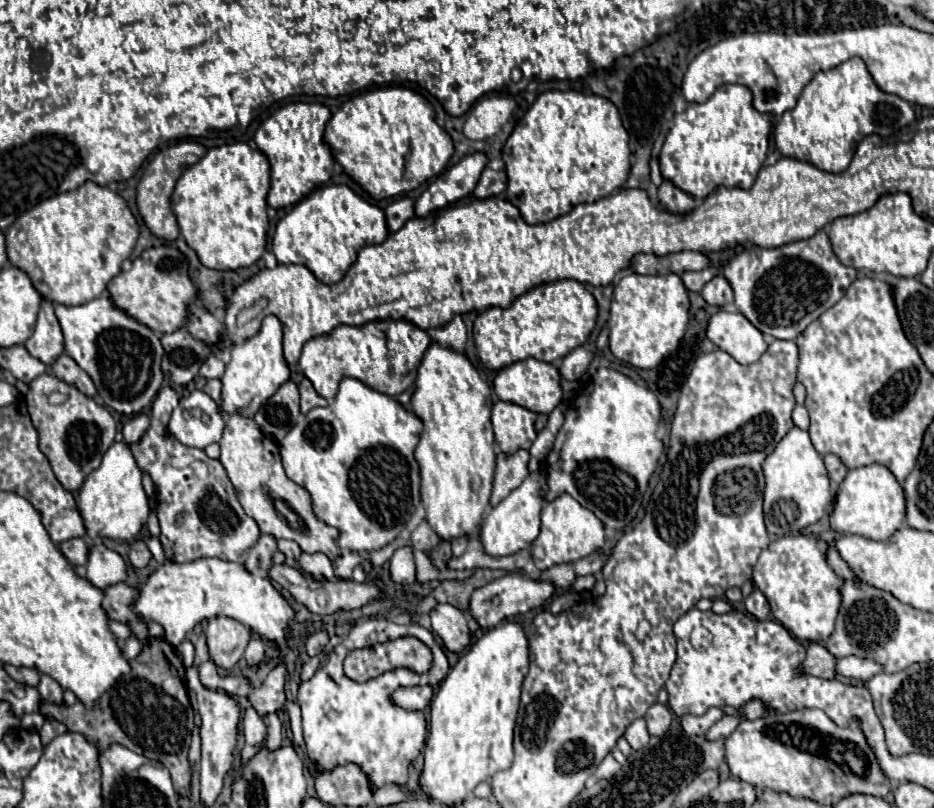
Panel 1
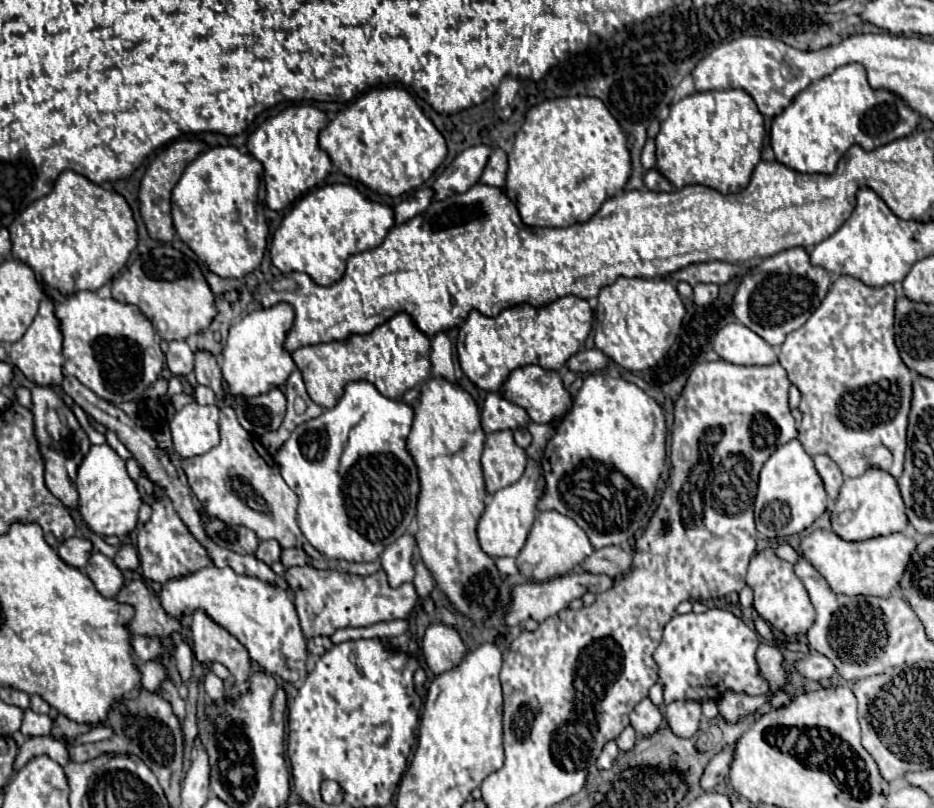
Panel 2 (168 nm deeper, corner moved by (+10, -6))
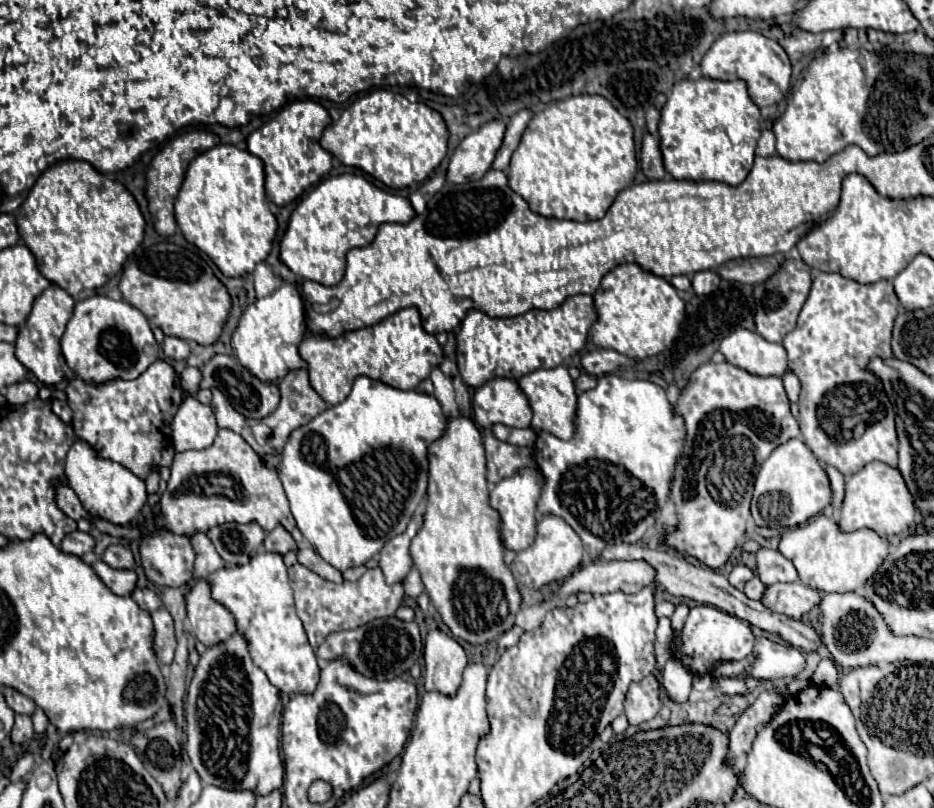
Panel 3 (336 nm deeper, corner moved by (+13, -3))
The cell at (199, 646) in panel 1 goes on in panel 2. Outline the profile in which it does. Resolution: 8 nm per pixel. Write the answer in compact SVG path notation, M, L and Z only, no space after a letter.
M132 581L130 585L124 585L114 599L118 603L126 603L134 607L136 613L128 623L128 631L132 635L170 637L174 632L187 634L190 629L187 623L170 618L160 607L157 597L148 591L148 587L142 581Z

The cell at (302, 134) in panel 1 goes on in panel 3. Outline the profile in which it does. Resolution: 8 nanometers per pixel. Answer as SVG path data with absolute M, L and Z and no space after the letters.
M299 100L284 106L271 122L247 138L249 152L253 156L259 156L265 164L265 188L271 202L277 206L293 202L331 170L333 156L319 146L319 138L329 124L331 116L321 104L313 100Z

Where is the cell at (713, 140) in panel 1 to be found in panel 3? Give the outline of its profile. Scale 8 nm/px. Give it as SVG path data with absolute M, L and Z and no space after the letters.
M683 78L675 82L665 106L661 108L661 122L659 122L659 138L661 138L661 152L665 170L675 180L691 180L691 182L723 182L729 186L741 184L751 166L755 156L755 146L761 136L761 114L757 104L751 100L747 92L747 84L743 80L723 82L711 78Z

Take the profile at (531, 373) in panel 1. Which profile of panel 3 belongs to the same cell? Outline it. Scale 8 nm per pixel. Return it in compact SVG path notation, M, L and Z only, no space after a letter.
M557 366L551 370L535 370L527 376L523 376L519 380L521 390L527 394L531 410L533 410L533 422L531 428L535 432L549 432L557 438L571 438L571 434L575 434L575 410L577 410L577 392L575 392L575 384L573 378L569 376L565 366Z

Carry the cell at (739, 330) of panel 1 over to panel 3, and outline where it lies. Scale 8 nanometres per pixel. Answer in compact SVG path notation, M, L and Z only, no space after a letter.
M739 328L731 336L723 338L721 352L727 362L747 370L755 376L779 376L787 372L787 352L781 344L767 342L757 332Z

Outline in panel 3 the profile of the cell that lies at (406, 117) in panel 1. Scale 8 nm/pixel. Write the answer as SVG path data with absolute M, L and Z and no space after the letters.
M375 90L355 100L337 122L325 128L321 146L345 166L361 168L389 188L407 188L427 180L447 154L447 124L439 112L423 102L409 102L401 94Z

